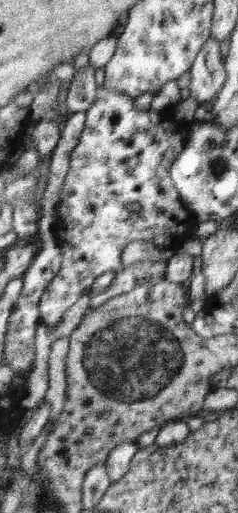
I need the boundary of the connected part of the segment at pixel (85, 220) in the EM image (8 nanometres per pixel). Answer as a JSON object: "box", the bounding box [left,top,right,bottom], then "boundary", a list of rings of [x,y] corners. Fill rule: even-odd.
{"box":[39,85,194,327],"boundary":[[[100,85],[96,91],[96,100],[85,111],[85,124],[76,147],[70,152],[69,170],[64,177],[61,198],[57,203],[58,227],[62,229],[52,227],[53,235],[60,237],[62,261],[56,277],[44,289],[39,304],[42,323],[48,327],[61,323],[67,309],[89,291],[92,282],[106,271],[115,271],[115,278],[105,293],[91,299],[90,308],[98,308],[114,297],[129,293],[137,286],[146,284],[152,287],[165,279],[167,261],[163,258],[124,265],[120,255],[128,243],[152,241],[156,249],[164,251],[174,243],[185,243],[192,239],[188,231],[190,227],[194,227],[194,223],[188,219],[188,210],[184,208],[180,194],[174,187],[169,169],[187,144],[193,125],[174,121],[166,111],[152,108],[138,110],[134,101],[126,93],[107,91]]]}

